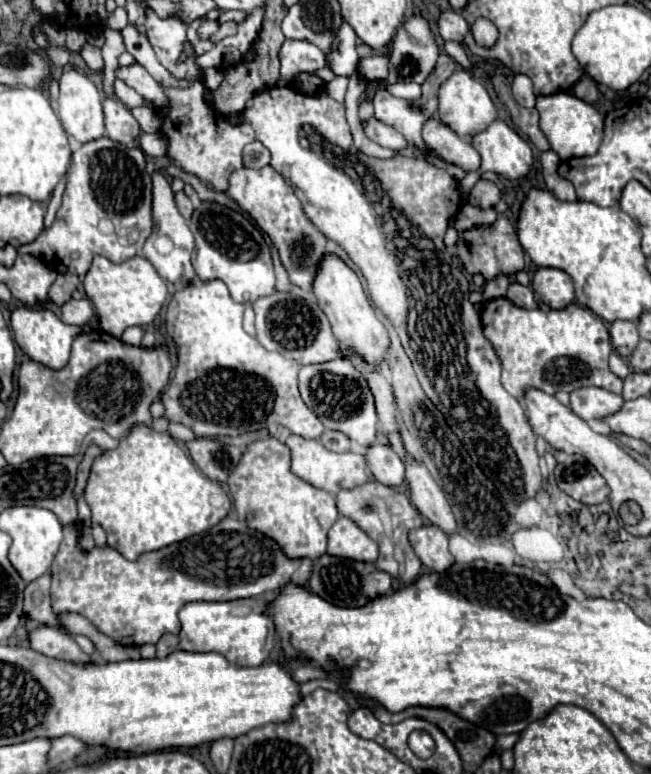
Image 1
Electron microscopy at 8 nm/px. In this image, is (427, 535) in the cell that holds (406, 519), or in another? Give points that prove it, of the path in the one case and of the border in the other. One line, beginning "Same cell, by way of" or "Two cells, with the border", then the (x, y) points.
Two cells, with the border (425, 570), (410, 544), (409, 533), (412, 530), (425, 526), (426, 522)

